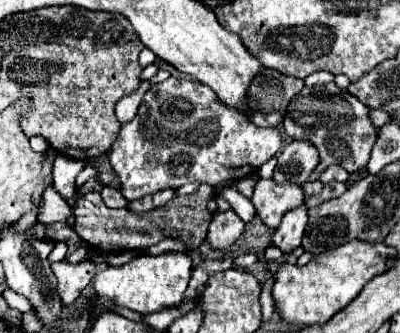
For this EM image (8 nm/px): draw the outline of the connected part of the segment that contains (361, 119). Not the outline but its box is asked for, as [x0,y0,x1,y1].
[284,82,378,180]

